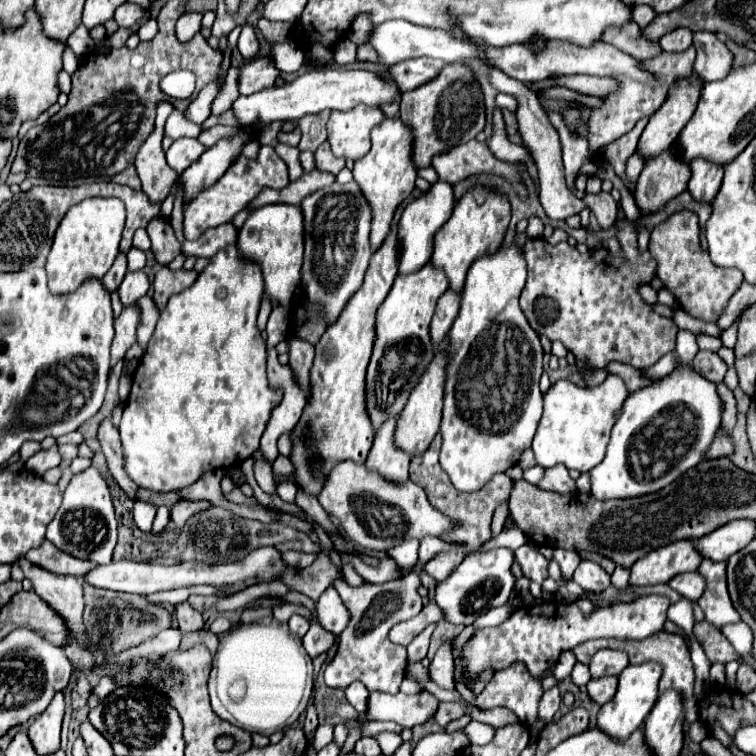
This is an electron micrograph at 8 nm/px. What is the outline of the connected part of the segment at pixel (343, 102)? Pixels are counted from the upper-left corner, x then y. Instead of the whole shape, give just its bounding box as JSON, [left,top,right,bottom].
[232,70,400,126]

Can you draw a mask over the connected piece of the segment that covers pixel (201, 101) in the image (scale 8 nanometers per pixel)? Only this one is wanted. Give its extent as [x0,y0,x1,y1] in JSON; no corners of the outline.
[184,84,218,124]

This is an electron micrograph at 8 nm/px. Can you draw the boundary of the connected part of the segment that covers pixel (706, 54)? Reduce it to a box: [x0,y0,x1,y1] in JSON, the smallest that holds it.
[694,32,734,80]

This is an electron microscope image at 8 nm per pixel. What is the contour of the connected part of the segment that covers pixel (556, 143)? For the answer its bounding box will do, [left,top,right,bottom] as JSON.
[486,68,586,220]

